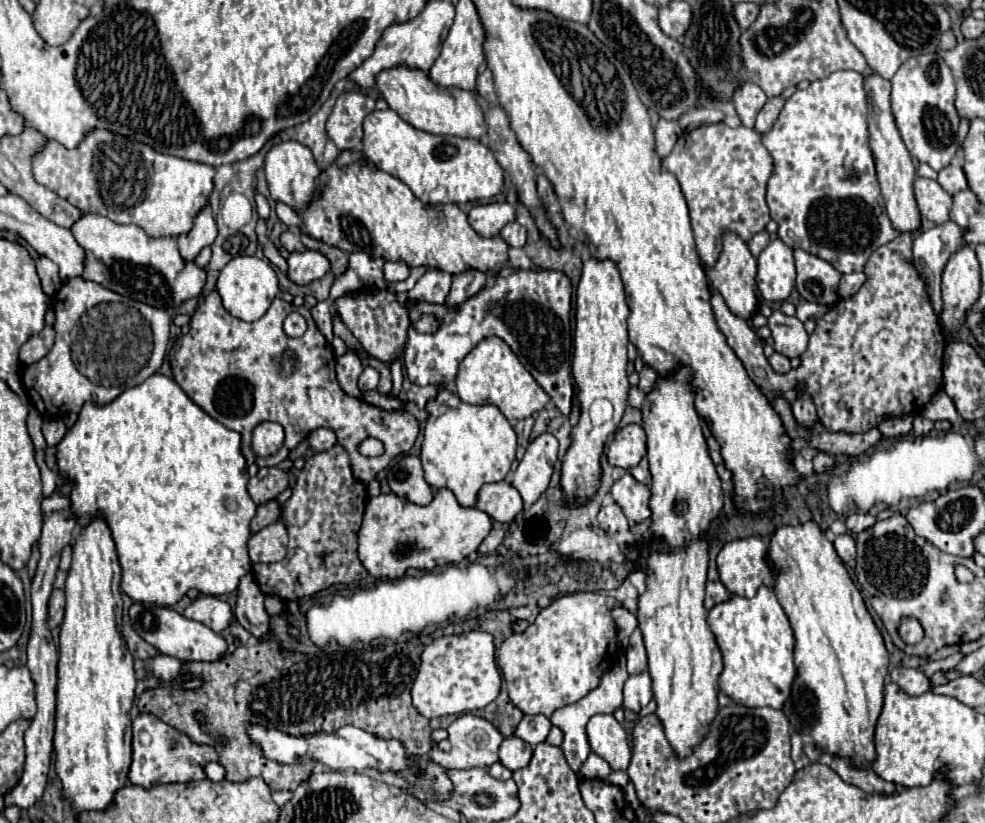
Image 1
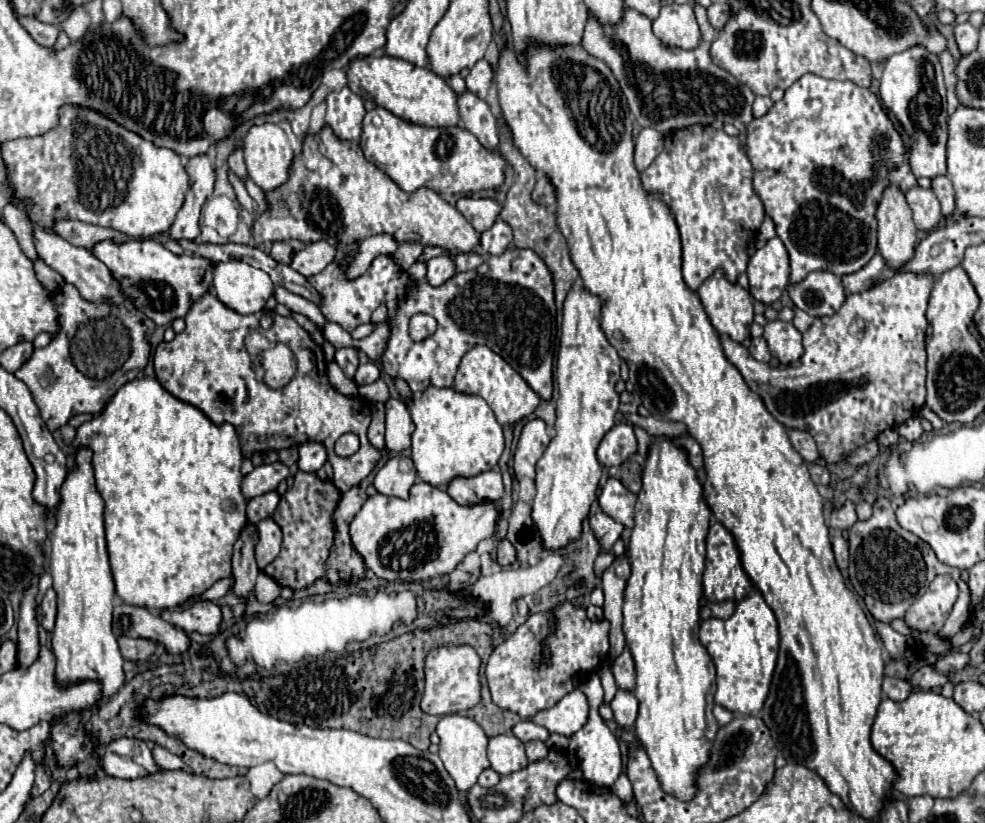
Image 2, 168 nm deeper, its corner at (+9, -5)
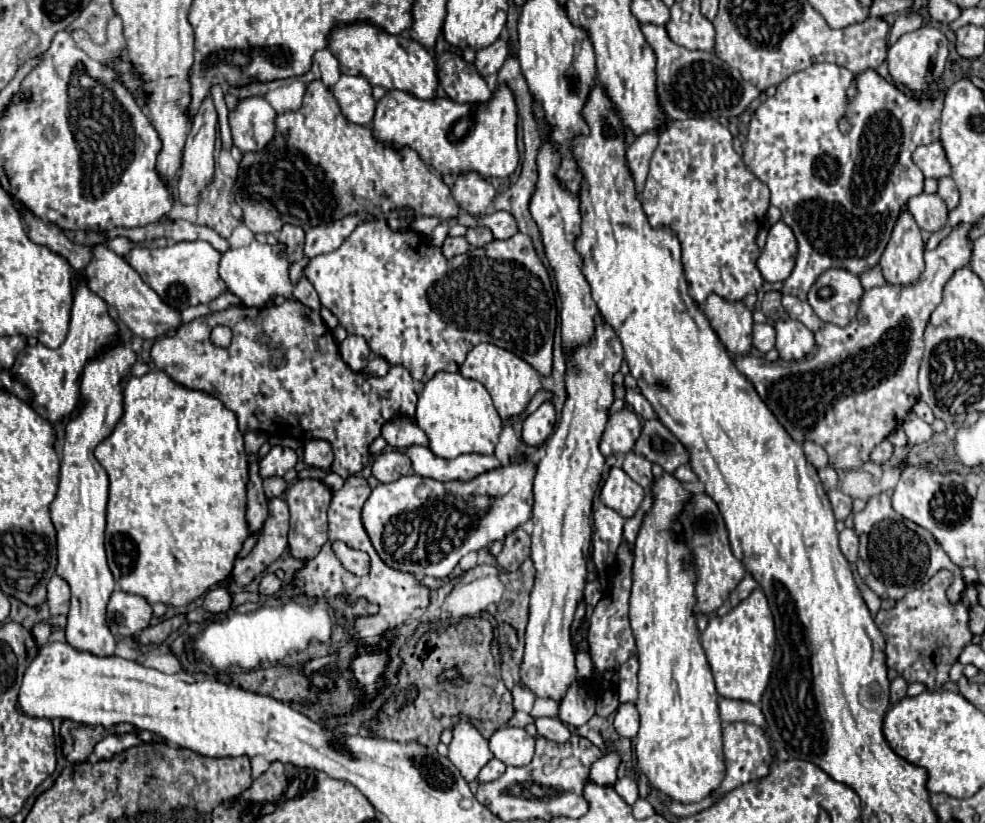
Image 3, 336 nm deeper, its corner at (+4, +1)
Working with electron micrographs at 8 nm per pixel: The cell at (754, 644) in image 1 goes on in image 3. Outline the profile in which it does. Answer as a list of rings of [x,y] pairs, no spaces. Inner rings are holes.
[[[753,590],[729,614],[711,616],[701,634],[701,644],[713,670],[719,696],[757,704],[769,684],[775,654],[775,624],[763,590]]]

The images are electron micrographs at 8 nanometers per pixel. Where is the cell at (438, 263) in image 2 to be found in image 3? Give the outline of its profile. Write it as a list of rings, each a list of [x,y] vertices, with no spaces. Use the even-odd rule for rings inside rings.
[[[447,236],[445,242],[443,242],[443,246],[441,246],[441,250],[443,250],[445,258],[453,258],[453,256],[459,256],[459,254],[467,252],[469,244],[465,242],[465,238],[449,238]]]

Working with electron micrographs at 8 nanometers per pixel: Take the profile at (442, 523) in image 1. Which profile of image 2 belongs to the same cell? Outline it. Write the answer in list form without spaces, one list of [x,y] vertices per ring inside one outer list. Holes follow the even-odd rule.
[[[426,482],[414,484],[408,500],[374,494],[350,524],[352,544],[362,554],[366,568],[384,580],[422,582],[450,574],[476,546],[494,536],[500,510],[496,502],[460,506],[444,490]]]

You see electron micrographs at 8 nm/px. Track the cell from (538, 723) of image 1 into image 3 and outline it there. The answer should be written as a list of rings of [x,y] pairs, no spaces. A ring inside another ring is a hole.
[[[537,718],[535,726],[543,738],[553,742],[567,742],[571,736],[569,728],[559,718]]]

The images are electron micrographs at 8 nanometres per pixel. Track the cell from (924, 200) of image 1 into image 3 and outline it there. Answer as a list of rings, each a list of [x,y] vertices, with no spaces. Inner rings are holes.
[[[921,192],[913,198],[909,198],[907,208],[913,214],[913,218],[921,230],[937,232],[945,224],[947,208],[945,208],[945,202],[939,198],[939,194]]]

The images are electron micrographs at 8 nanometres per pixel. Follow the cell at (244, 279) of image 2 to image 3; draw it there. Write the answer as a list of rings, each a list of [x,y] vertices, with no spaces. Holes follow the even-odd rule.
[[[253,242],[245,248],[235,248],[223,254],[219,264],[219,276],[227,284],[227,290],[235,294],[245,306],[263,308],[265,302],[273,296],[283,296],[294,299],[292,296],[293,284],[289,282],[289,262],[283,256],[283,246],[269,246],[263,242]]]

